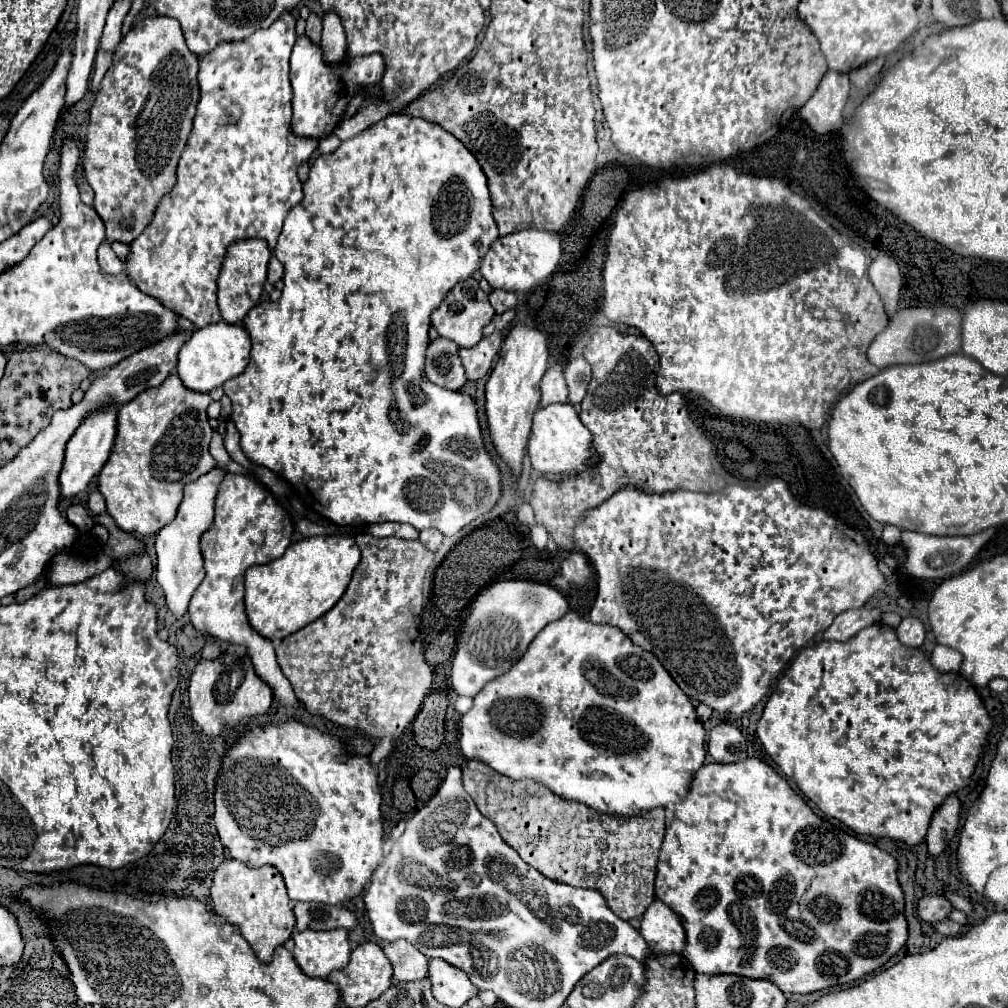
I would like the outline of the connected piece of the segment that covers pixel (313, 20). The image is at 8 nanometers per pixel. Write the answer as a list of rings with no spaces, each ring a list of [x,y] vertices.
[[[311,14],[309,20],[307,20],[307,38],[313,42],[313,44],[319,44],[321,40],[321,18],[317,14]]]

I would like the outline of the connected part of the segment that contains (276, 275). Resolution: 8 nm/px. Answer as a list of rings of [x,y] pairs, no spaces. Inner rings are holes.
[[[271,256],[271,260],[269,260],[269,276],[267,276],[267,280],[269,280],[271,284],[277,284],[281,278],[283,278],[283,264],[281,264],[275,256]]]

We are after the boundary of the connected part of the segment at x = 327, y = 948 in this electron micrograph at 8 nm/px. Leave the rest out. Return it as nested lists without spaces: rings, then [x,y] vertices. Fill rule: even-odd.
[[[343,928],[329,932],[305,930],[293,934],[293,958],[301,970],[311,978],[327,978],[329,972],[345,968],[349,962],[349,940]]]

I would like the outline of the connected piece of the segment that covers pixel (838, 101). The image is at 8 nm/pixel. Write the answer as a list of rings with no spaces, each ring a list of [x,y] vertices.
[[[827,72],[815,90],[815,94],[807,100],[807,104],[799,110],[801,118],[815,130],[817,134],[827,134],[843,124],[843,106],[849,94],[849,78],[847,74]]]

